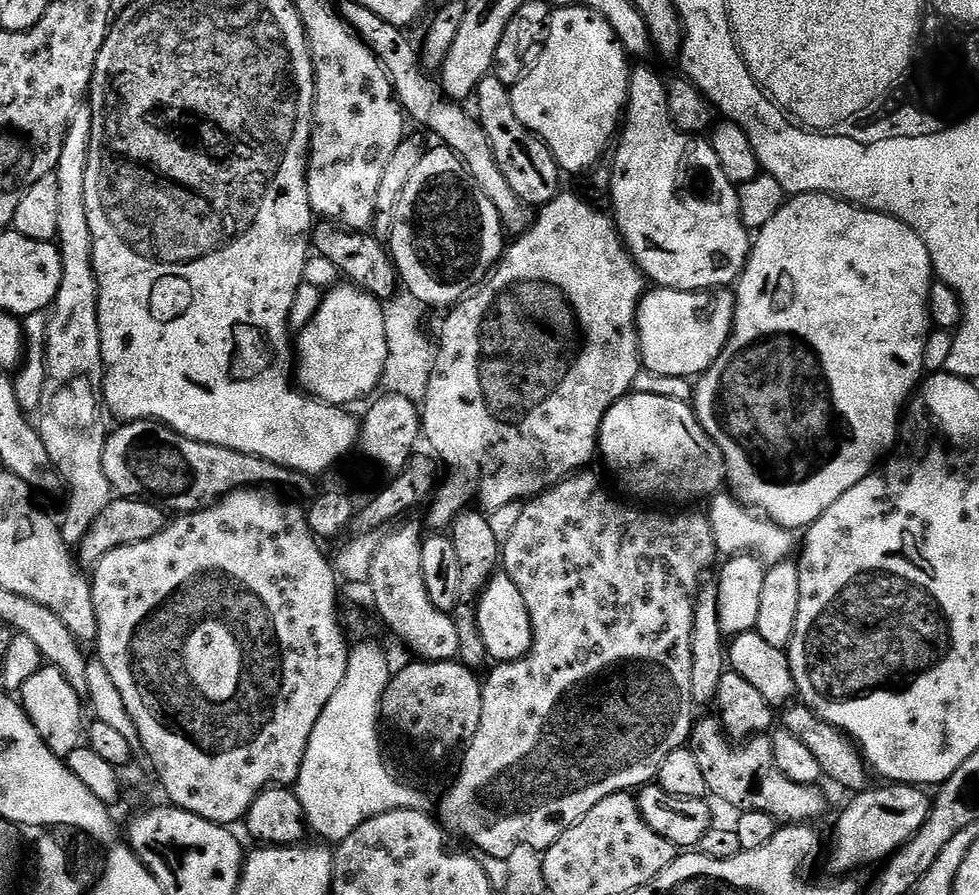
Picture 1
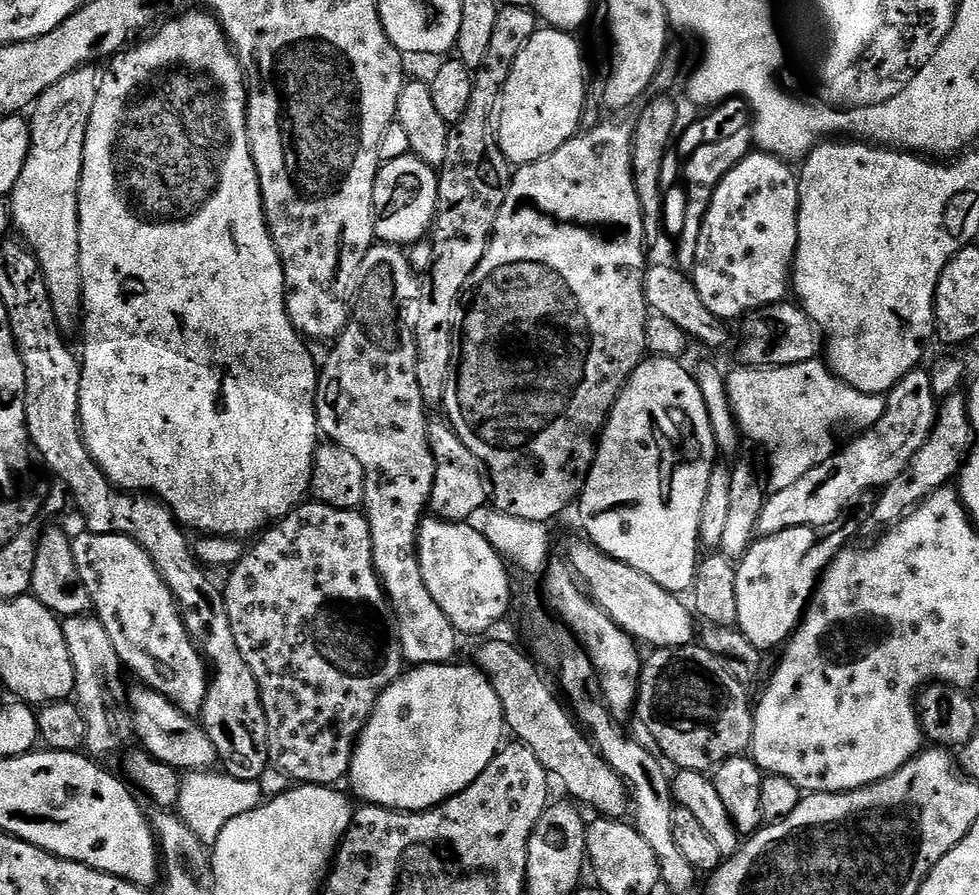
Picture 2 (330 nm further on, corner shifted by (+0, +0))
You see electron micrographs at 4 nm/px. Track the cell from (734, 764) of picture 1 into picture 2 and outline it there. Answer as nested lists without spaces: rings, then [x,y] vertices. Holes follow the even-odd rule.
[[[689,646],[686,648],[657,648],[651,653],[653,656],[643,661],[642,671],[640,673],[640,693],[636,696],[635,715],[640,715],[640,724],[646,731],[652,735],[651,743],[658,749],[660,756],[670,758],[670,762],[674,762],[677,769],[686,772],[702,772],[705,774],[711,773],[716,765],[723,764],[725,760],[734,758],[735,756],[745,755],[752,747],[752,714],[754,711],[753,705],[748,704],[748,696],[745,685],[740,684],[730,674],[730,670],[726,670],[724,661],[719,656],[710,654],[705,648],[699,646]]]

